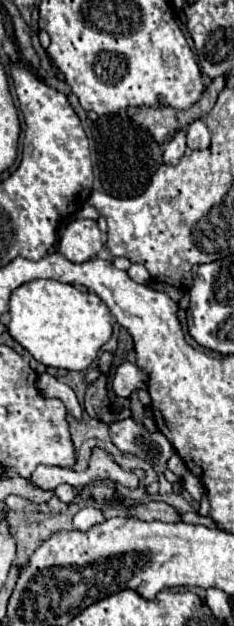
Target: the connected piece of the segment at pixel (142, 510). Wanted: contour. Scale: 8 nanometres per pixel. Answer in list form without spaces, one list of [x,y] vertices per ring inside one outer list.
[[[150,502],[132,508],[132,516],[140,520],[162,520],[162,522],[178,522],[178,512],[164,502]]]

